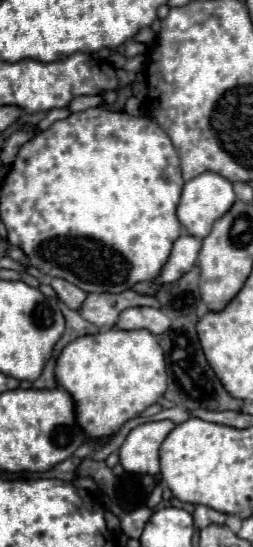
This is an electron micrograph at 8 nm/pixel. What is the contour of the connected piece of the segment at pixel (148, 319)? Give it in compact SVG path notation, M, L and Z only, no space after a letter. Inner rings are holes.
M126 308L116 326L120 330L146 328L152 334L164 334L170 328L170 318L160 308Z

